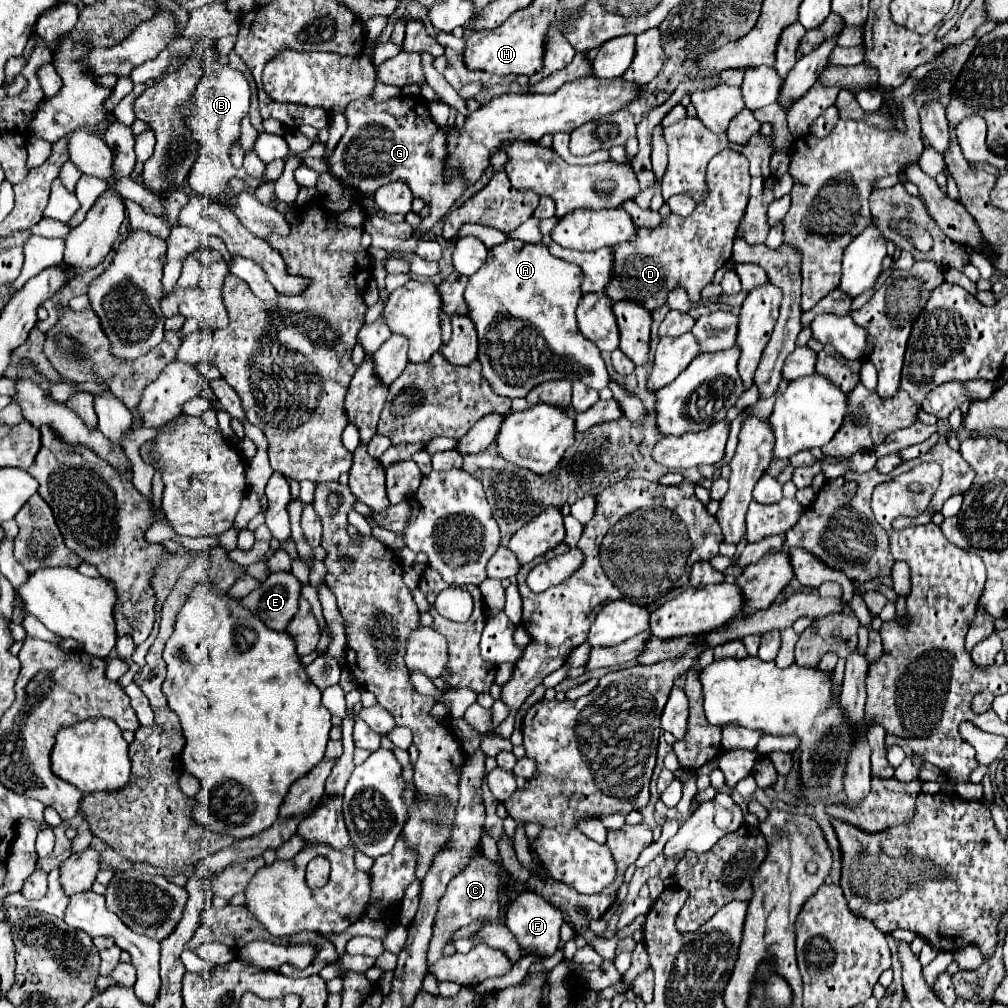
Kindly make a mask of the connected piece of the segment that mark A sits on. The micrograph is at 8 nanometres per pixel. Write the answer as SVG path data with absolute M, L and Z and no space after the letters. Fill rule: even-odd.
M505 241L489 249L485 265L477 271L477 275L471 275L467 281L465 303L469 307L469 319L475 323L479 337L479 361L483 365L481 377L491 385L493 393L517 399L525 397L525 393L533 387L553 379L579 379L595 391L601 391L611 383L599 349L581 335L575 321L577 301L583 295L579 289L581 281L581 269L553 257L545 245Z

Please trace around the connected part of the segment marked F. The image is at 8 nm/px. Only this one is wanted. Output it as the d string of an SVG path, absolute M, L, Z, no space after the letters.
M521 891L507 911L507 927L519 945L535 947L545 955L557 951L561 923L561 911L533 891Z

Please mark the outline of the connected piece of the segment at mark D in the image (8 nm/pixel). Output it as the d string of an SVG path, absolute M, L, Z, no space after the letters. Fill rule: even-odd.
M731 149L721 151L707 165L707 197L695 207L689 217L667 215L659 227L637 227L633 241L611 247L613 249L613 275L605 287L605 295L615 301L635 301L649 313L655 313L667 305L669 291L683 287L689 301L695 305L701 299L705 285L713 281L713 275L731 259L731 247L739 221L749 201L749 165L741 153Z

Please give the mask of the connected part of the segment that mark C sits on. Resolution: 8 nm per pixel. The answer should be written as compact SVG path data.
M477 855L475 859L469 861L469 865L451 879L447 885L445 895L439 899L437 913L435 913L435 923L433 923L433 939L429 943L429 955L427 959L433 963L443 957L443 947L451 943L451 937L457 929L467 927L479 917L485 917L487 921L495 921L501 915L499 901L497 901L497 889L499 889L499 871L497 863L489 861L485 855Z

